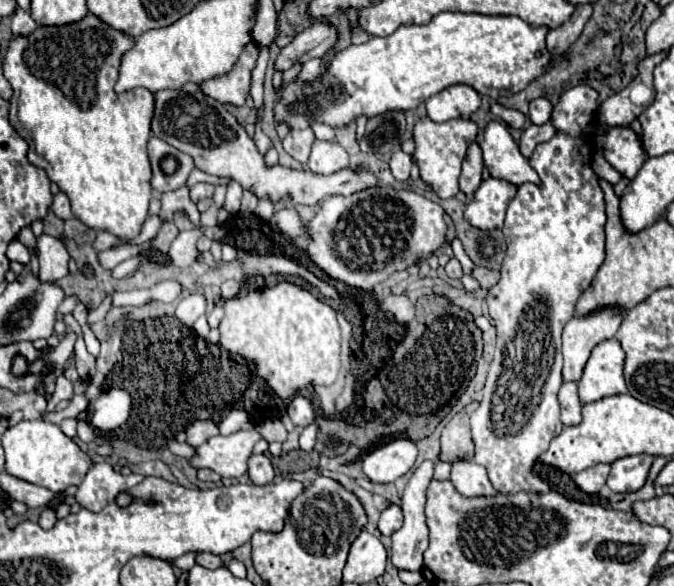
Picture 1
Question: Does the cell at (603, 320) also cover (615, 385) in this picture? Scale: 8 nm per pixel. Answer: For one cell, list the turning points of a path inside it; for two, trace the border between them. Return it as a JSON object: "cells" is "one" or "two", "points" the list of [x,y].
{"cells":"two","points":[[577,383],[582,378],[583,370],[591,357],[593,348],[605,340],[616,337]]}

